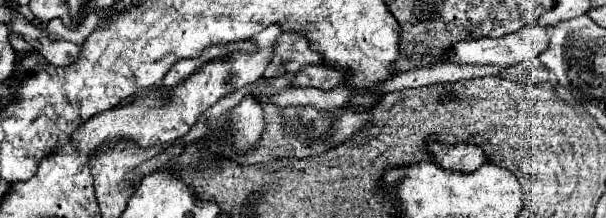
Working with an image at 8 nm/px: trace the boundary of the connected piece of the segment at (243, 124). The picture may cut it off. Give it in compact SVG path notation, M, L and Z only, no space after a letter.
M247 95L231 113L231 131L235 131L233 143L239 151L253 149L255 143L259 141L265 121L263 121L263 111L261 105L255 101L255 97Z

